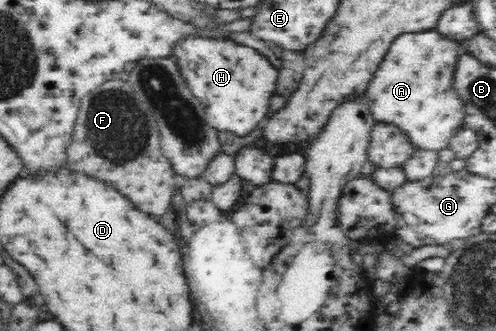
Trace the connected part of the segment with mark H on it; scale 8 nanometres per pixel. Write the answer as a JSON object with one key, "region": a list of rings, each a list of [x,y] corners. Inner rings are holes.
{"region":[[[188,34],[178,42],[174,42],[172,55],[176,56],[177,68],[180,69],[181,77],[186,80],[186,84],[190,86],[192,94],[202,100],[206,122],[212,128],[218,128],[220,136],[224,138],[228,136],[228,140],[232,140],[234,136],[236,138],[246,136],[250,132],[254,136],[254,128],[268,112],[272,92],[276,90],[278,70],[262,54],[244,56],[246,52],[248,54],[256,52],[254,48],[240,46],[230,40],[218,40],[218,38],[221,37],[214,36],[212,40],[212,37],[201,37],[201,34]]]}

